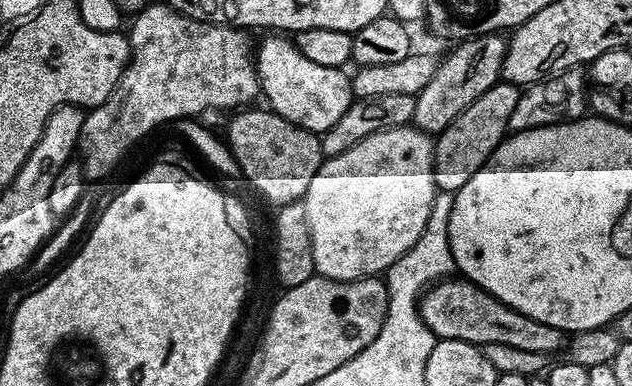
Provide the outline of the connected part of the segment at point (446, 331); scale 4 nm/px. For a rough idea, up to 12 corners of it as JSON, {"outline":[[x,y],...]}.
{"outline":[[464,276],[421,295],[437,340],[552,356],[566,331],[515,312]]}

